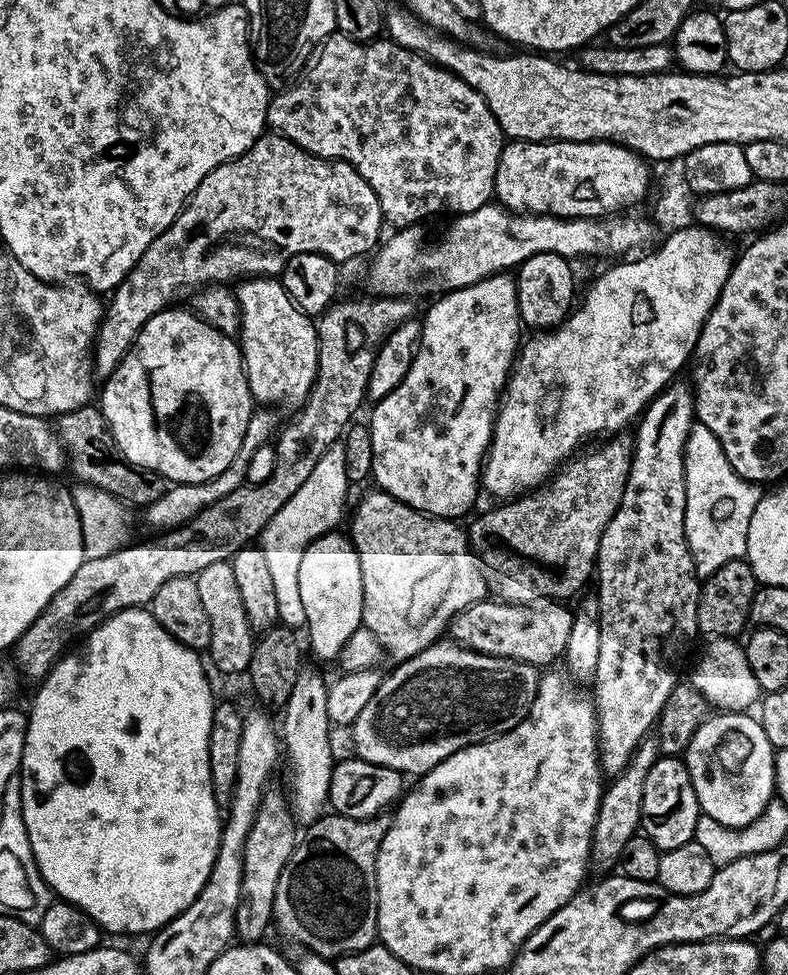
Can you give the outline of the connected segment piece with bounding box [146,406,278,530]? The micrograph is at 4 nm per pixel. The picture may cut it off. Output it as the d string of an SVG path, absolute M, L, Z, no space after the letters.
M260 406L253 411L250 422L246 426L246 434L242 438L242 446L238 450L234 462L230 462L230 466L226 466L226 470L222 470L222 474L218 474L214 479L201 484L177 484L169 487L168 492L162 498L158 498L158 502L149 504L146 515L148 515L149 522L156 527L156 530L178 528L188 520L194 519L204 508L218 502L218 498L226 498L226 494L234 494L234 490L245 487L250 458L254 458L254 450L258 450L258 446L269 443L277 431L278 423L276 424L275 414L277 415L268 406Z

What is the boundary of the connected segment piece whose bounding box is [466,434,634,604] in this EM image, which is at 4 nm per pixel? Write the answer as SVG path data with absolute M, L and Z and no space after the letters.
M616 434L600 443L604 442L605 444L600 444L597 448L590 449L589 452L581 451L575 458L569 459L543 486L529 491L519 498L497 503L495 505L497 508L492 508L489 512L482 513L472 525L467 525L466 531L468 533L468 542L471 544L472 550L476 553L481 565L487 569L486 579L488 581L488 586L491 595L495 597L497 601L504 601L507 604L568 602L570 601L568 599L570 599L575 592L580 594L585 591L585 589L583 589L584 583L586 583L587 580L591 581L594 576L596 555L598 554L600 539L606 530L606 526L610 522L610 518L614 518L614 514L618 510L618 502L622 502L622 490L626 490L626 478L630 474L630 466L632 465L632 446L634 440L631 435Z

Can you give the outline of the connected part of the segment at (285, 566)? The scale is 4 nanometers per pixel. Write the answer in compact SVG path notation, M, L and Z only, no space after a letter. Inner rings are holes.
M337 442L318 458L318 466L310 473L310 478L302 482L302 487L294 493L294 498L270 518L262 533L262 547L270 574L274 577L274 594L278 594L278 614L280 624L285 628L300 630L305 627L306 613L298 594L298 566L308 544L322 535L339 529L340 519L345 519L344 499L348 496L348 456L343 443ZM264 540L264 541L263 541Z

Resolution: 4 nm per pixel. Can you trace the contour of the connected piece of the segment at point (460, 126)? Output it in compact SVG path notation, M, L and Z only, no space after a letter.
M339 30L324 39L324 43L320 45L314 59L291 84L279 89L269 99L267 127L273 133L286 137L287 140L294 142L299 148L310 154L320 156L323 160L342 160L358 174L362 174L362 178L370 186L370 190L374 190L374 194L378 194L378 202L385 221L389 225L396 224L392 226L397 229L419 225L424 222L420 220L434 215L435 212L448 211L452 212L451 214L463 214L486 206L493 199L496 190L496 171L500 161L500 152L506 143L506 137L501 132L494 114L490 114L490 106L486 106L482 94L478 94L478 90L474 90L470 86L466 86L466 82L462 82L462 78L458 78L452 72L447 72L438 64L433 64L425 56L419 56L416 52L398 46L393 40L377 38L364 43L350 38L345 32Z

